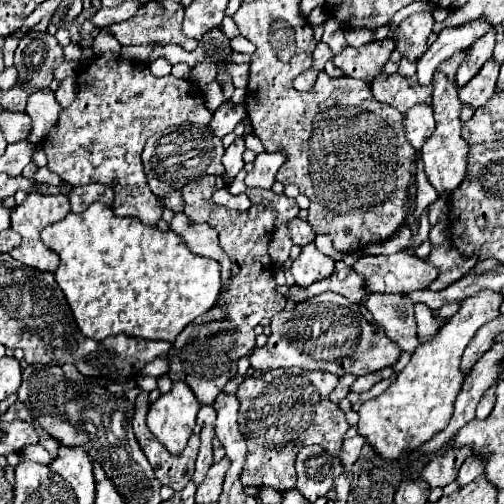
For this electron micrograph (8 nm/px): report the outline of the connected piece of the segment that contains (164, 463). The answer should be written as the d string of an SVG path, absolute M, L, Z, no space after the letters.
M140 390L136 404L134 404L134 420L132 420L134 434L138 438L142 452L146 454L148 462L152 464L156 478L164 486L170 486L174 492L180 492L192 480L194 462L198 456L198 448L200 448L200 438L196 434L192 434L188 440L188 446L184 448L182 454L169 454L165 447L152 436L152 432L146 426L148 408L150 408L148 392Z

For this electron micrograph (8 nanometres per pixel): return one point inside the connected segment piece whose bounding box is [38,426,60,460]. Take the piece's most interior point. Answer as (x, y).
(51, 444)

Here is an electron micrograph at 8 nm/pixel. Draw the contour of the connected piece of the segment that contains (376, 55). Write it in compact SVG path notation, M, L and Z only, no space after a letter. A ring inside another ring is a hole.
M394 40L370 42L360 48L344 48L344 52L334 56L334 64L350 78L372 82L382 74L384 64L394 52Z

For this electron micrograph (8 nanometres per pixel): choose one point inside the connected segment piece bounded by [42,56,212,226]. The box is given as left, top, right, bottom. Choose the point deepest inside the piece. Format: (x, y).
(100, 137)

